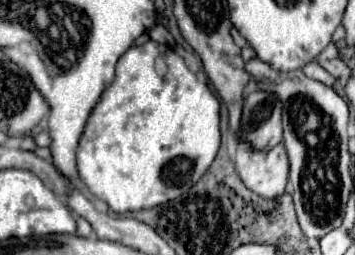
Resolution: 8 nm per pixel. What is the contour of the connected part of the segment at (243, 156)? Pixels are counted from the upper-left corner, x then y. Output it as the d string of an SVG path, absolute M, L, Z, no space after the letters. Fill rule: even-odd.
M247 143L237 145L235 167L243 183L263 199L277 199L285 193L289 159L279 143L271 151L253 151Z

